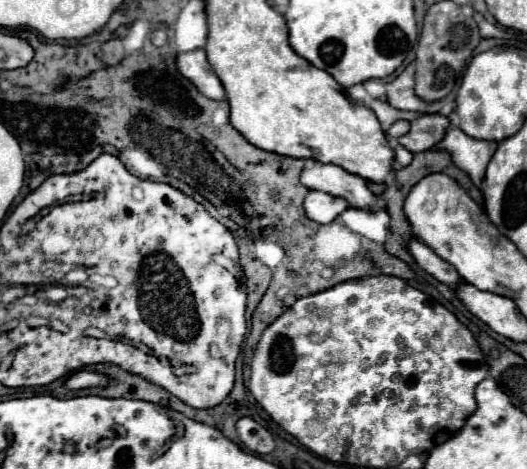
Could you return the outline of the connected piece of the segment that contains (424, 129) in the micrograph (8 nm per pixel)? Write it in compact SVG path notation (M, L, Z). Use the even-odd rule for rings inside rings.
M441 113L421 115L415 121L411 121L409 133L399 137L399 143L403 147L407 147L411 153L429 151L437 143L443 141L443 137L445 137L445 133L449 129L449 123L451 123L451 119L441 115Z

